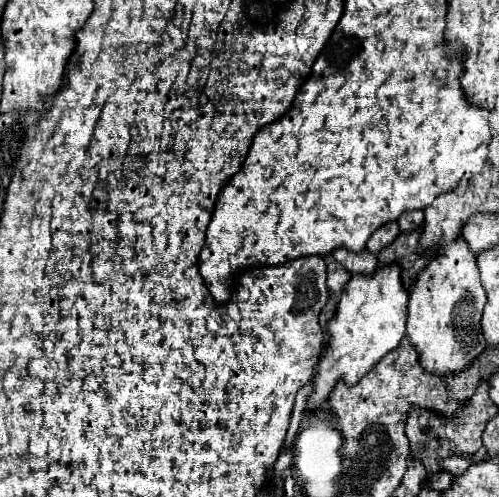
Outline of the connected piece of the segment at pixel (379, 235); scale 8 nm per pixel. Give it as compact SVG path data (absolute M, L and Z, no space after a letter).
M394 221L394 223L386 223L386 227L380 227L378 231L374 231L374 235L368 239L366 249L368 249L370 253L378 255L380 249L386 247L386 245L390 245L398 235L400 235L398 223L396 223L396 221Z

